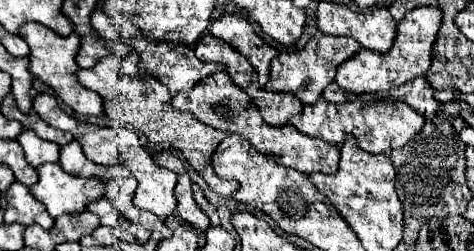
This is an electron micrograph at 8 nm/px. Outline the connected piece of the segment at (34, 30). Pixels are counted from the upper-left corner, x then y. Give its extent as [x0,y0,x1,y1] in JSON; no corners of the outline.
[18,23,104,115]

